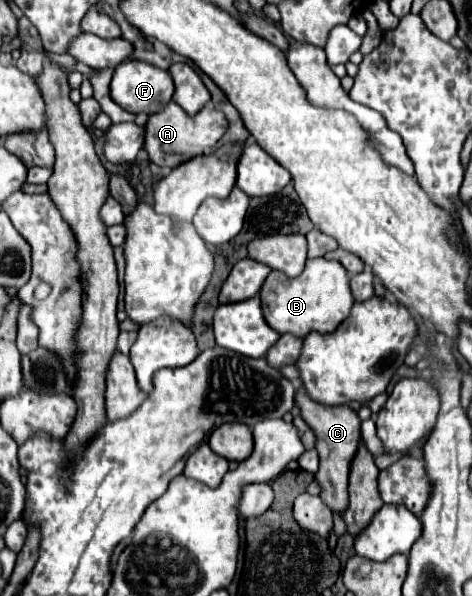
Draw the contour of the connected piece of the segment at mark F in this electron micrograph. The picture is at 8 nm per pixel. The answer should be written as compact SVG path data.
M128 59L128 61L124 61L116 67L116 73L114 73L112 83L110 83L110 95L128 113L134 113L134 115L136 113L148 113L148 115L152 115L152 113L162 111L172 101L174 83L172 83L172 77L170 77L168 71L158 69L158 67L144 63L144 61Z

